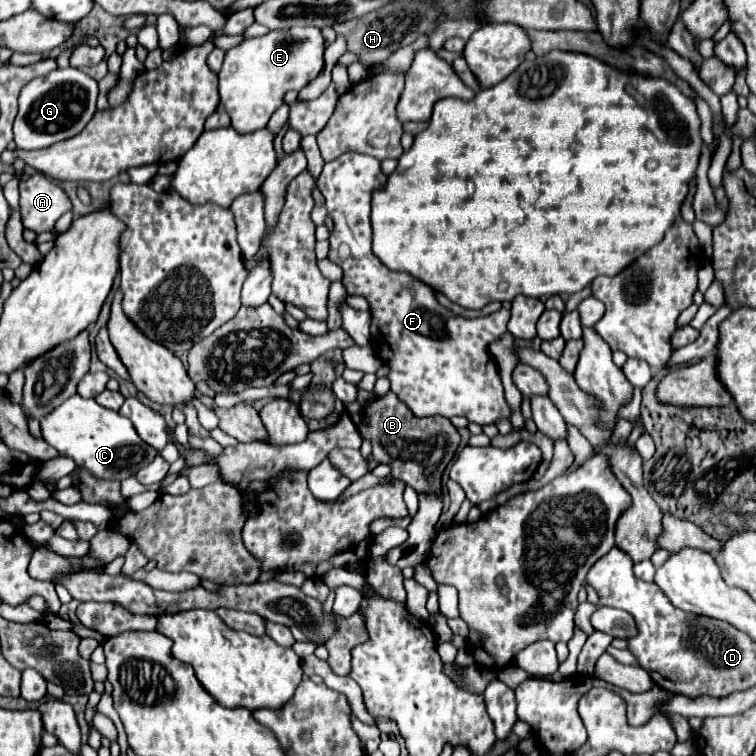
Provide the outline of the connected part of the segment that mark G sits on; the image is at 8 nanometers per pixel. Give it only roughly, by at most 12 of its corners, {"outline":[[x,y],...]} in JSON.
{"outline":[[71,66],[25,84],[17,148],[79,134],[97,82]]}

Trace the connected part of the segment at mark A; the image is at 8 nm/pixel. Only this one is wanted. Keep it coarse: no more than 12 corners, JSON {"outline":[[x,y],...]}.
{"outline":[[43,174],[21,182],[23,226],[49,232],[71,210],[61,186]]}

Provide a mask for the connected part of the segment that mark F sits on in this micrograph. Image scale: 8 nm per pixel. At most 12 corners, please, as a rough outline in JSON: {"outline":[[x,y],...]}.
{"outline":[[381,162],[317,186],[329,260],[371,306],[371,348],[415,416],[509,418],[487,352],[509,310],[455,316],[371,252]]}

